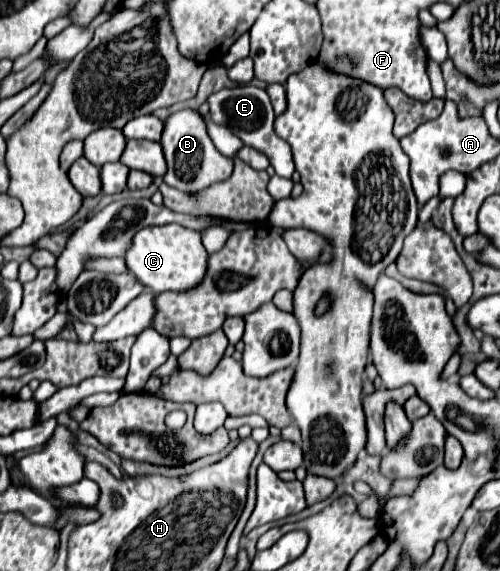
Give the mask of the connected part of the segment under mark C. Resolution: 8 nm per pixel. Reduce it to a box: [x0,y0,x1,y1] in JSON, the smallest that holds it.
[124,224,208,294]

